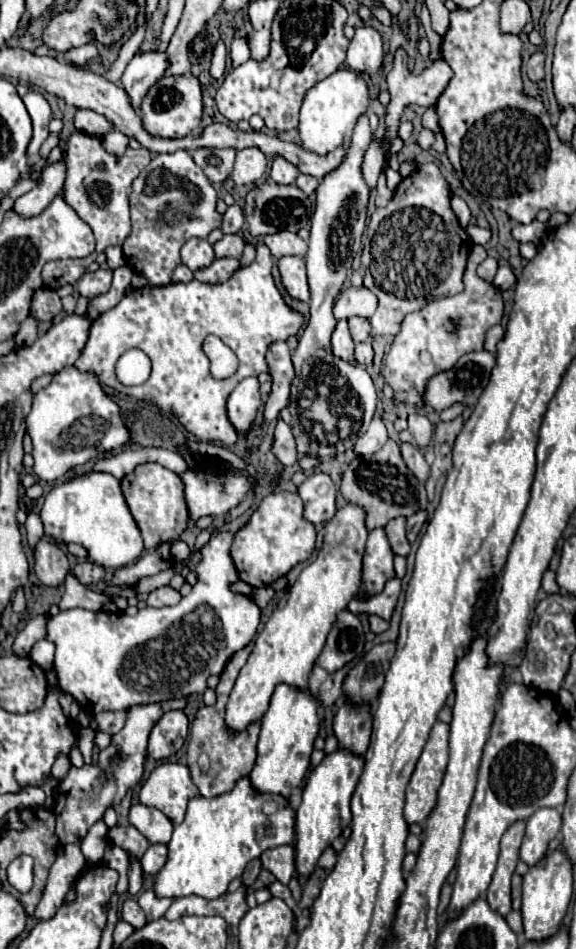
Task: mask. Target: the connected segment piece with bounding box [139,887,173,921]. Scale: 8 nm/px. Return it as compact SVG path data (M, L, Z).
M153 887L145 889L145 891L139 895L139 905L141 905L141 909L145 911L145 915L147 915L149 921L163 917L163 913L169 909L171 903L173 903L171 897L157 897Z

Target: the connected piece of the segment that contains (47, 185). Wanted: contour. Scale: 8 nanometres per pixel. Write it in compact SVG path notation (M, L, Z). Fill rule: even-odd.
M59 159L51 165L47 165L39 175L37 185L29 193L21 195L15 201L13 209L25 217L39 215L61 193L63 183L65 183L65 173L67 173L65 159Z

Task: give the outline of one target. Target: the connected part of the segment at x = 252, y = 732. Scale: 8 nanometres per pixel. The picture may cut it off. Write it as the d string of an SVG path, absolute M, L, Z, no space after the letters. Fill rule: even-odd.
M253 641L247 643L243 649L239 649L229 659L229 663L225 665L225 671L221 673L221 681L215 689L217 703L213 707L201 707L195 713L195 719L191 723L191 741L189 741L189 747L187 747L187 765L189 765L189 771L191 771L193 783L199 787L199 793L203 797L215 797L215 795L221 795L223 791L231 791L239 777L251 773L251 769L255 765L255 759L257 759L257 739L259 739L261 723L253 721L245 731L239 731L239 733L233 733L225 723L225 705L229 701L229 693L233 689L233 683L235 683L241 667L245 665L251 649L253 649ZM201 753L207 753L209 759L211 759L211 765L209 765L207 771L201 771L201 767L199 767L199 755Z

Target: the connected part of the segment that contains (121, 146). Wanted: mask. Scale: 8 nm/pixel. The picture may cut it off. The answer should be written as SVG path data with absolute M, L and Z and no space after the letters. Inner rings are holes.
M113 131L113 133L103 135L103 137L101 137L101 143L103 143L103 147L105 147L109 153L123 155L123 153L125 153L125 149L127 149L127 145L129 145L129 137L127 137L127 135L123 135L123 133Z

